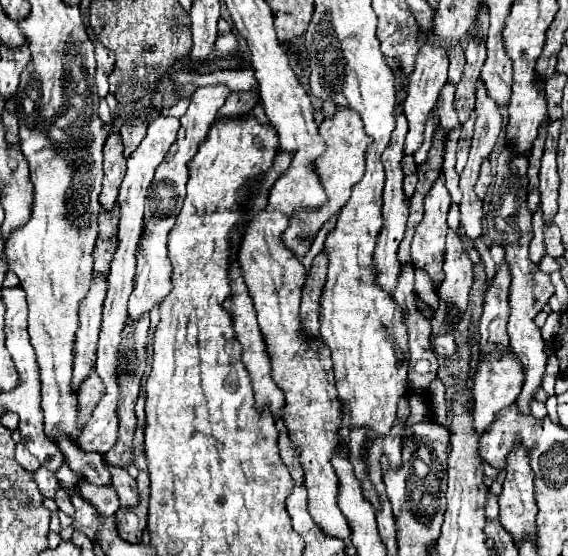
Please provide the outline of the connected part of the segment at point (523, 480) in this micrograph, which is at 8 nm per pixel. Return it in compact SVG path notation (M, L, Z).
M516 442L512 452L506 458L506 480L500 494L500 522L510 534L514 534L514 540L522 538L522 534L534 534L534 518L536 518L536 500L534 500L534 472L530 468L530 450L522 446L522 442Z

